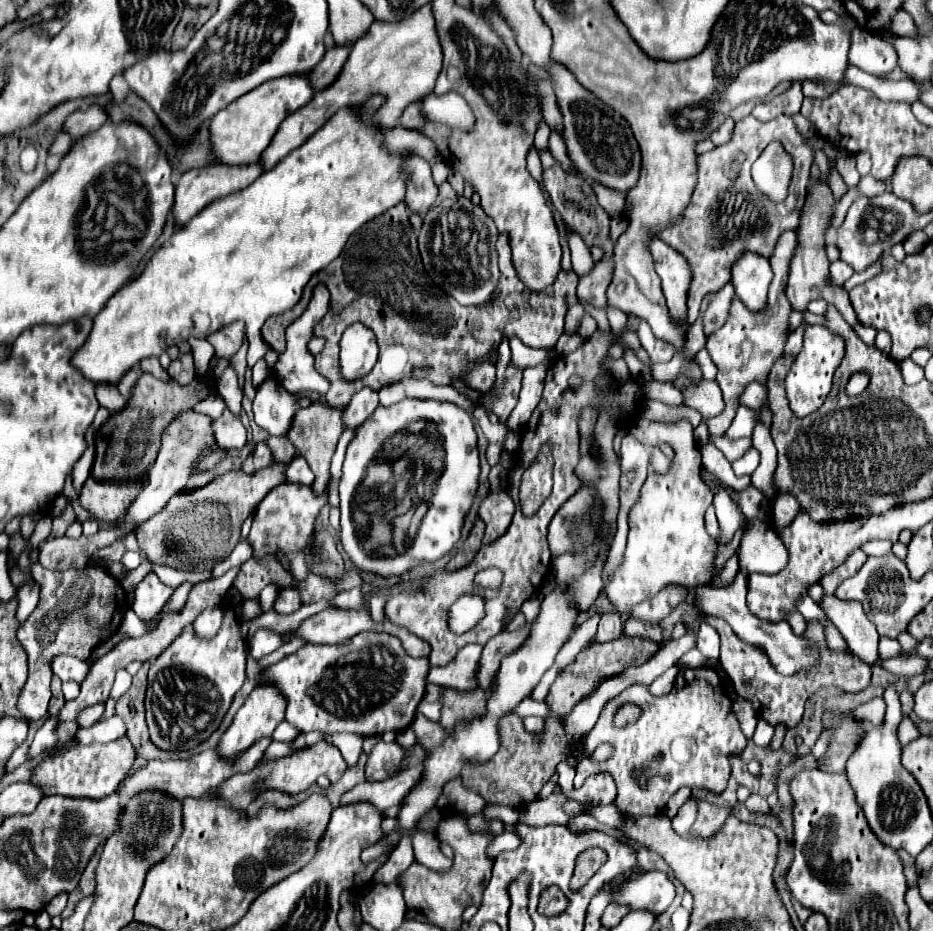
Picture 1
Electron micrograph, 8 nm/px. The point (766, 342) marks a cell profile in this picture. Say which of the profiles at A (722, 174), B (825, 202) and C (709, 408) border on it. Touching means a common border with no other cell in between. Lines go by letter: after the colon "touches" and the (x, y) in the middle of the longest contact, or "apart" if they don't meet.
A: touches (778, 240)
B: touches (788, 270)
C: touches (722, 399)

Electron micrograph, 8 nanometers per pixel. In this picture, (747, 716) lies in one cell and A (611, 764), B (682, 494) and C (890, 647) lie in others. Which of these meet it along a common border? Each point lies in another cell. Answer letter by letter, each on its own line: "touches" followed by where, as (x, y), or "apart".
A: touches (736, 717)
B: apart
C: apart

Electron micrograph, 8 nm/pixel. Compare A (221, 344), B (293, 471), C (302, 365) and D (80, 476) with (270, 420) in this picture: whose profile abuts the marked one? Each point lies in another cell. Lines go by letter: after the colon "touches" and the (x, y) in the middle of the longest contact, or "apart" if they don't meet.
A: apart
B: apart
C: touches (286, 389)
D: apart

